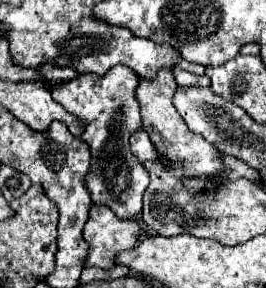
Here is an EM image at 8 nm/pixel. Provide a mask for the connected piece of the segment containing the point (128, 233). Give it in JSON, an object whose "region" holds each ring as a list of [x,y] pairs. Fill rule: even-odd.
{"region":[[[94,205],[90,219],[84,227],[84,241],[90,245],[86,267],[114,267],[114,255],[122,249],[132,249],[140,237],[140,225],[136,221],[118,221],[104,205]]]}

